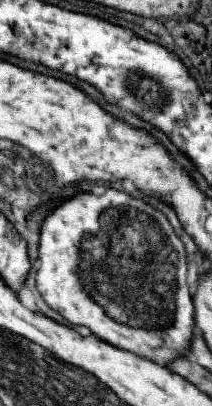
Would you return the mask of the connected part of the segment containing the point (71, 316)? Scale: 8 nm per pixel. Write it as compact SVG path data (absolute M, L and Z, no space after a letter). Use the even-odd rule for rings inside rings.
M106 189L104 195L78 193L50 208L40 224L35 288L44 303L73 325L84 325L98 339L159 366L189 351L196 333L193 303L186 287L184 247L164 215L126 193ZM110 233L110 281L108 281Z

